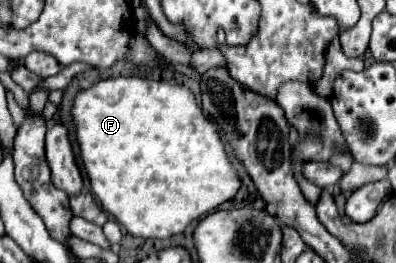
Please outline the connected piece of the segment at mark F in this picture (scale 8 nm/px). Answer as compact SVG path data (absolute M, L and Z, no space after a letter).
M135 76L105 78L77 92L71 118L93 194L101 208L123 224L131 236L165 240L179 234L193 220L231 200L241 186L215 126L203 114L193 92L179 84Z

